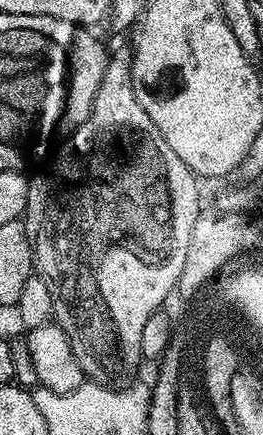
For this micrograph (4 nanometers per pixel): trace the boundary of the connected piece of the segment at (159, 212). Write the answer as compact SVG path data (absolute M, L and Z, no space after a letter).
M117 41L107 53L105 78L97 92L97 99L93 103L93 110L78 129L73 130L68 137L60 142L59 148L48 158L49 166L29 183L27 207L25 208L24 223L29 240L33 243L33 268L36 276L42 277L47 283L47 291L51 291L51 307L53 308L52 320L65 332L71 343L71 351L75 351L75 359L79 359L79 367L84 371L86 378L96 381L98 385L112 386L114 383L124 382L132 378L137 364L143 361L140 347L140 335L143 334L144 324L153 313L162 308L169 292L178 288L178 281L183 271L183 258L185 257L186 244L190 242L191 229L195 227L196 216L203 208L201 193L197 190L198 178L167 147L167 139L159 135L159 127L151 123L151 115L143 111L143 103L135 99L133 90L133 49L125 41Z

